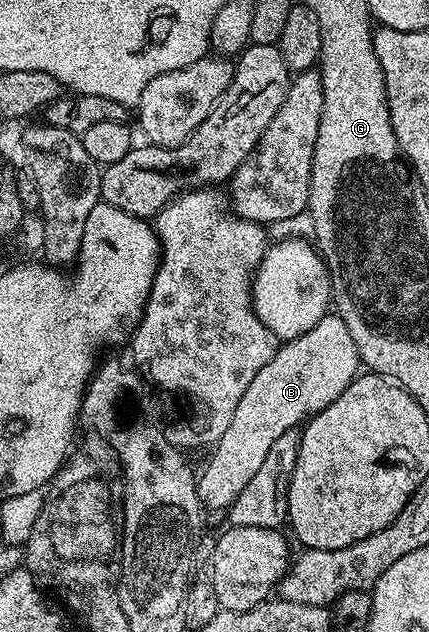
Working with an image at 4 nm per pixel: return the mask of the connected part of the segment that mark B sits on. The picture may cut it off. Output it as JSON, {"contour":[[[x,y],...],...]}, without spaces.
{"contour":[[[327,315],[319,319],[319,323],[311,327],[311,331],[278,344],[275,355],[271,355],[271,363],[265,364],[259,375],[251,379],[247,391],[243,391],[243,399],[239,399],[239,407],[235,407],[235,415],[231,415],[227,431],[223,431],[217,444],[212,446],[210,453],[213,454],[210,455],[205,470],[202,473],[200,470],[197,477],[197,494],[201,500],[202,510],[206,514],[228,514],[235,499],[239,499],[239,491],[243,491],[243,487],[247,487],[247,482],[255,475],[255,471],[259,471],[267,451],[271,451],[271,443],[275,443],[279,435],[297,429],[313,414],[323,411],[323,407],[335,403],[335,399],[339,399],[339,395],[347,391],[353,378],[358,376],[360,365],[361,359],[357,354],[355,339],[351,339],[351,331],[347,331],[343,319],[336,315]]]}

